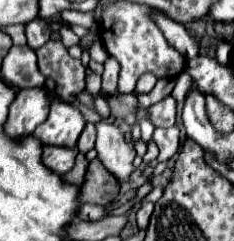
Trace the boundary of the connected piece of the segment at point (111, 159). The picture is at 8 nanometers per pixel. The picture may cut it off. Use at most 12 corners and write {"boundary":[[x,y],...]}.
{"boundary":[[97,123],[97,159],[129,181],[135,149],[117,125]]}

